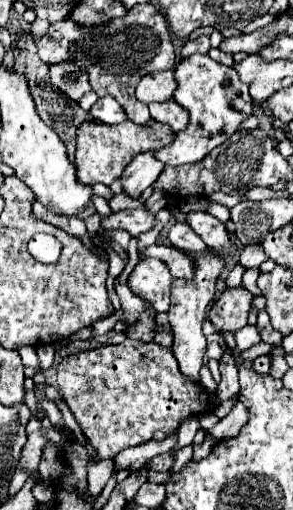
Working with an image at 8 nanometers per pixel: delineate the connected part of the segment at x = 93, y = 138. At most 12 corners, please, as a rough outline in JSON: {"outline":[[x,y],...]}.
{"outline":[[158,121],[82,123],[76,171],[84,185],[110,185],[138,155],[166,147]]}

